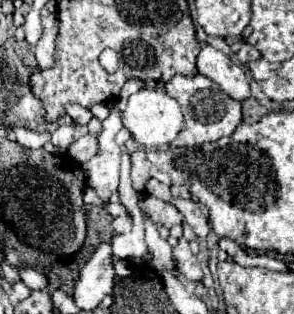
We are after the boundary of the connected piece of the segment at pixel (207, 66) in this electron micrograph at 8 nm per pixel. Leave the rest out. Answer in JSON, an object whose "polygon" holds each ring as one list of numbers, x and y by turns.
{"polygon":[[204,45,198,55,198,73,206,75,214,83,220,85,224,93,228,93,236,101,244,101,250,97,248,77,242,67,238,67,228,55,214,49,212,45]]}

